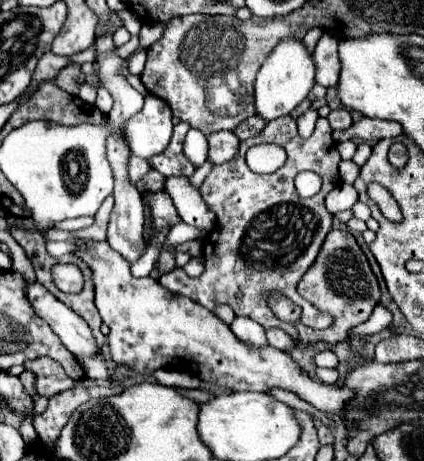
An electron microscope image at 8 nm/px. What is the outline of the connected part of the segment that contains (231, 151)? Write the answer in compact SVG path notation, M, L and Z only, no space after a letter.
M215 132L207 138L209 142L209 160L215 164L223 164L237 156L241 140L233 132Z

